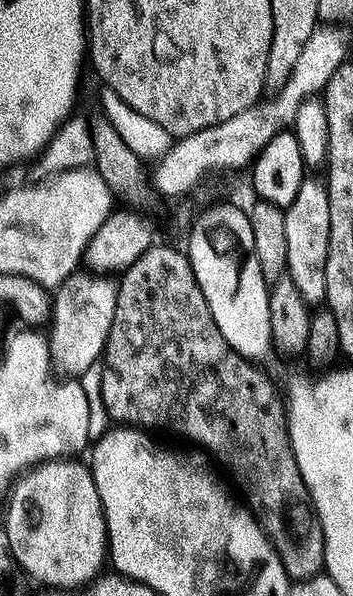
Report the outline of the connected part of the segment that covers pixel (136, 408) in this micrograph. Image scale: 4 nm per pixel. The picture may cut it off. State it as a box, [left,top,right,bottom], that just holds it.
[101,244,325,580]

